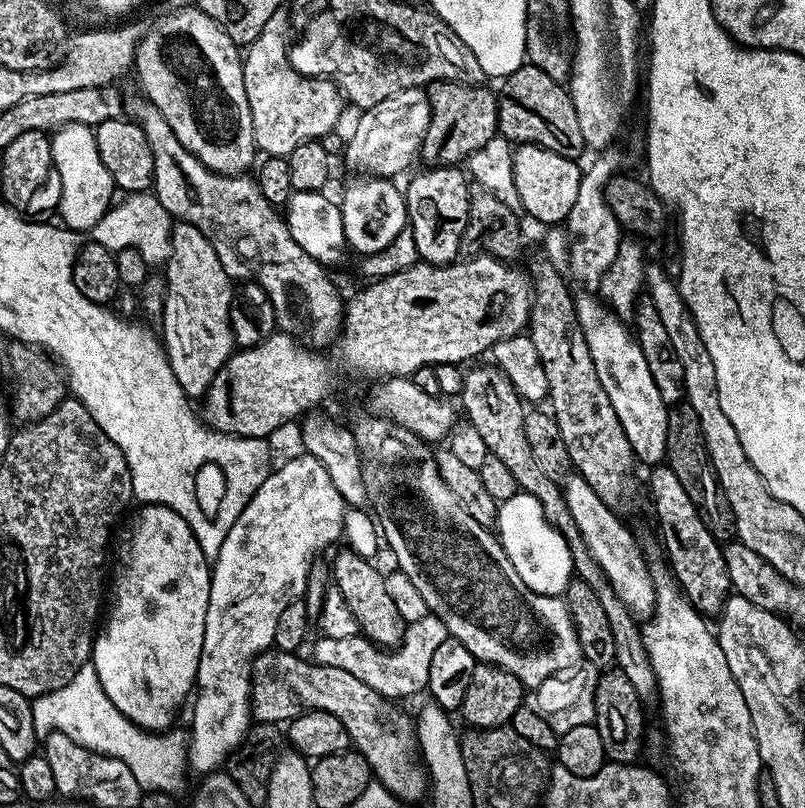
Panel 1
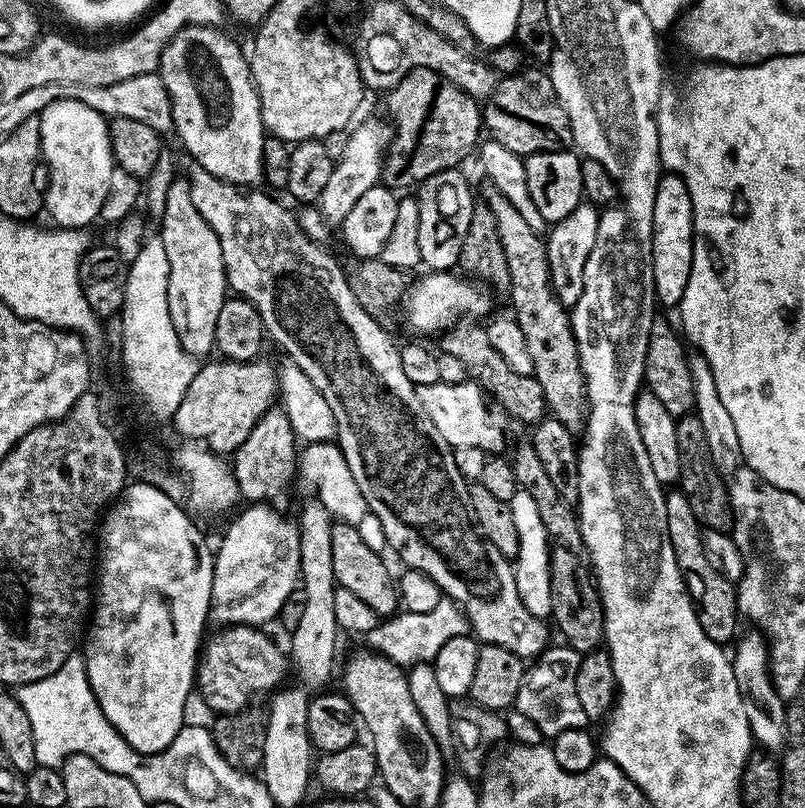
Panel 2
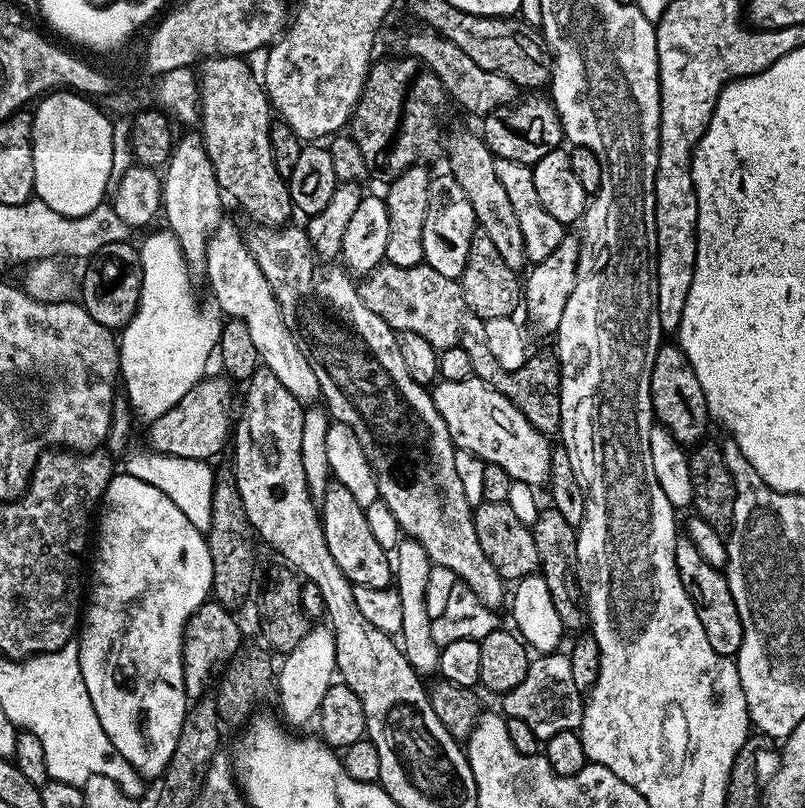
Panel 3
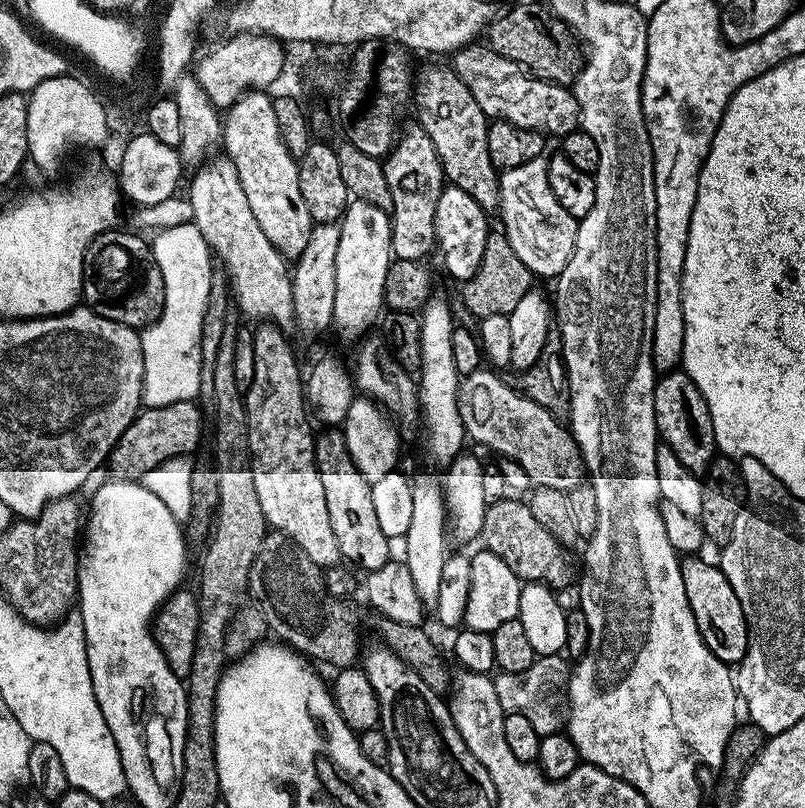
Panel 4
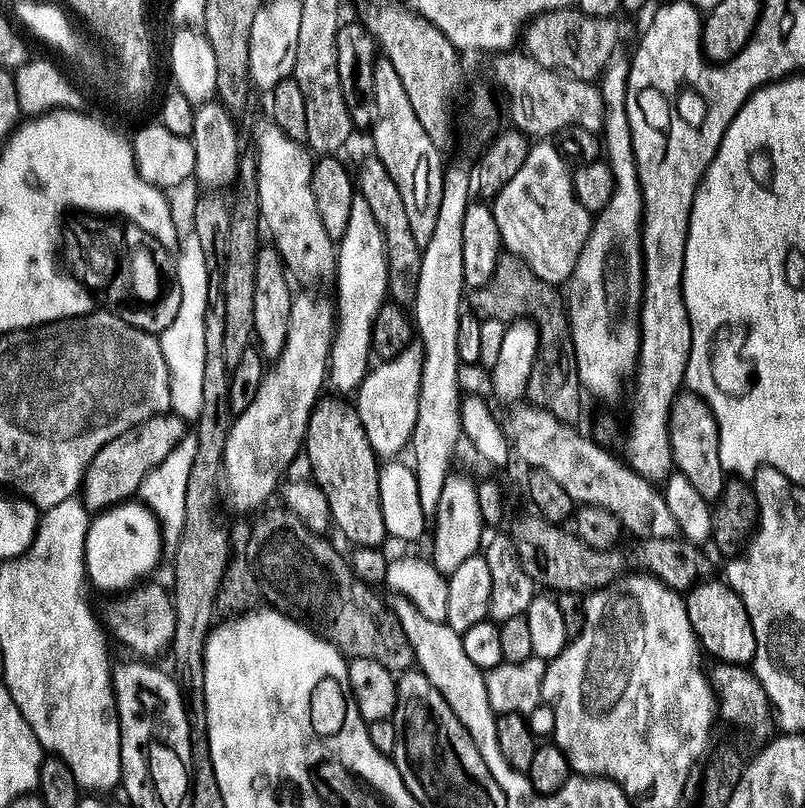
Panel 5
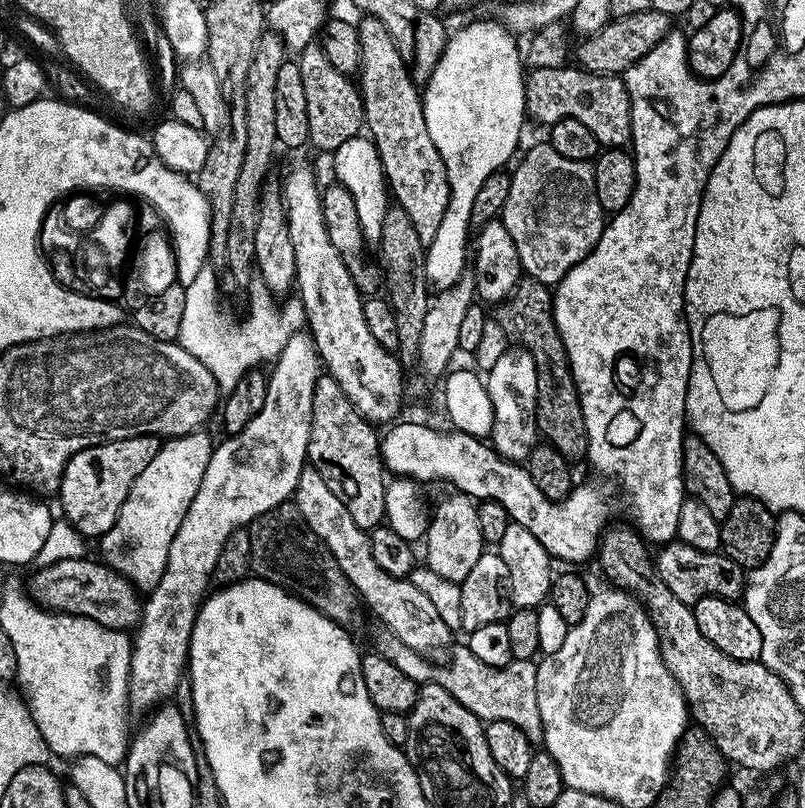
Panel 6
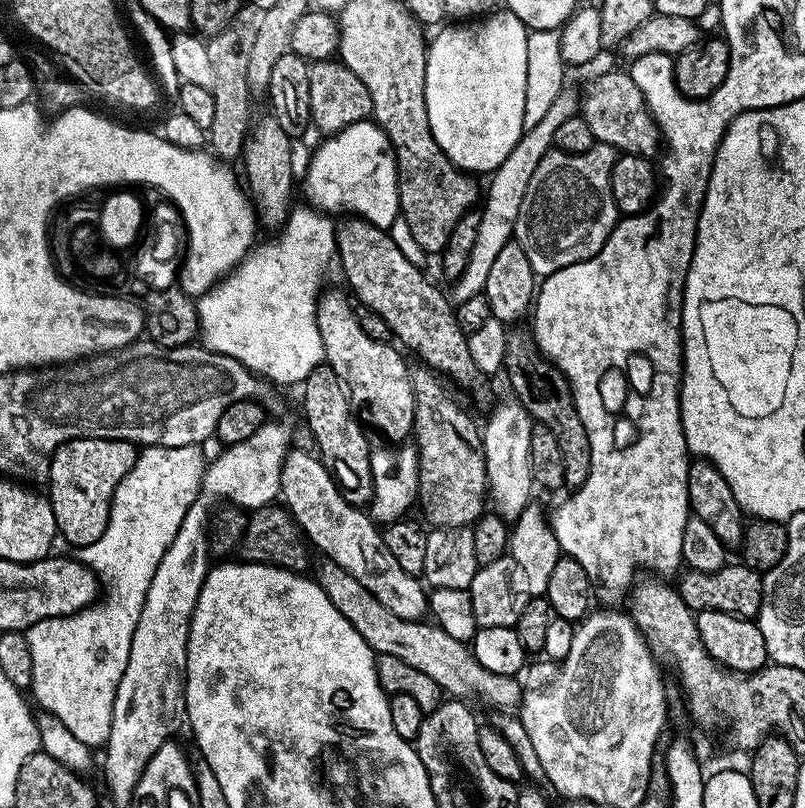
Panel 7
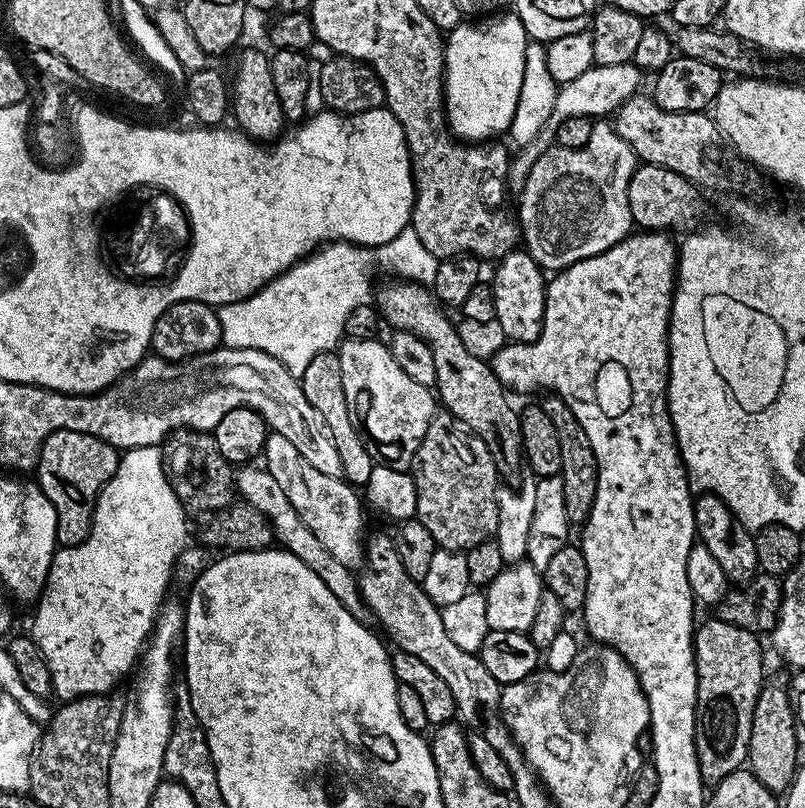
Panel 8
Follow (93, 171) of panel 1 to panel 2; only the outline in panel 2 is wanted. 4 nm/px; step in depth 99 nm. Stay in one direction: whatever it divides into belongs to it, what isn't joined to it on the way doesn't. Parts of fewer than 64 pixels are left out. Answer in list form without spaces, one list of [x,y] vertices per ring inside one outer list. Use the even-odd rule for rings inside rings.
[[[59,100],[50,102],[46,110],[39,114],[40,133],[42,134],[42,146],[40,154],[43,163],[48,164],[48,189],[42,192],[42,204],[52,215],[51,220],[61,228],[87,229],[88,223],[99,217],[102,210],[102,202],[106,199],[106,192],[110,187],[111,170],[114,165],[112,158],[112,143],[108,133],[109,121],[98,110],[90,110],[90,106],[77,100]]]

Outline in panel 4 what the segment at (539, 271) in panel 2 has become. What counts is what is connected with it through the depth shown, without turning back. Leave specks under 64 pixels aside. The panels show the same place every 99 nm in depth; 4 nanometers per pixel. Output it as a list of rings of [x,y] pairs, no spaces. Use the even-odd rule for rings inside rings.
[[[432,64],[421,72],[419,69],[414,76],[414,108],[415,104],[416,116],[420,119],[417,120],[418,127],[426,130],[430,142],[434,142],[434,150],[440,159],[445,181],[451,187],[466,190],[466,194],[470,194],[470,198],[474,198],[474,202],[478,202],[478,206],[482,206],[485,212],[495,213],[500,207],[500,178],[488,149],[490,118],[482,110],[482,106],[478,106],[478,101],[474,98],[474,94],[470,94],[466,82],[462,82],[462,78],[458,78],[458,74],[448,66],[439,68],[438,65]]]

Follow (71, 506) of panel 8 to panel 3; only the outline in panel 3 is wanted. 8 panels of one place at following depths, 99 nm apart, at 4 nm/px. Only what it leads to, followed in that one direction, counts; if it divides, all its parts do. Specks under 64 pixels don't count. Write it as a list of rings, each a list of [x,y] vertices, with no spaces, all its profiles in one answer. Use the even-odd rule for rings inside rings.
[[[223,375],[211,376],[197,382],[172,409],[147,425],[147,447],[151,451],[161,452],[164,456],[208,462],[211,461],[211,456],[216,456],[223,450],[227,440],[229,443],[230,433],[234,428],[231,388],[233,385]]]

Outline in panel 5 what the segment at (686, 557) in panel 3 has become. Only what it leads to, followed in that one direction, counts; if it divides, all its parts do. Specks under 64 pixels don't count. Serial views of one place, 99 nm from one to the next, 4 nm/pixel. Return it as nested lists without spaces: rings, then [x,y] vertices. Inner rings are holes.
[[[705,578],[694,588],[688,589],[684,605],[690,618],[690,626],[703,651],[717,661],[728,664],[751,665],[756,653],[754,630],[746,614],[742,598],[723,579]]]

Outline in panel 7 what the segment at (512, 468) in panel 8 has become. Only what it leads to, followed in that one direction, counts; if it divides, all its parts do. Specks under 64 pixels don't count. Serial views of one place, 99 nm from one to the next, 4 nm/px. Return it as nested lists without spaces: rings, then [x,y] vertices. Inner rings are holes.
[[[349,215],[341,219],[336,224],[336,252],[338,255],[338,268],[344,271],[344,276],[348,279],[348,284],[352,287],[351,295],[363,307],[374,310],[374,314],[379,314],[386,321],[386,326],[390,326],[393,337],[401,340],[406,347],[417,352],[419,359],[428,365],[433,372],[441,377],[449,376],[460,388],[465,388],[468,392],[480,392],[486,383],[486,377],[478,366],[474,366],[474,358],[470,358],[470,346],[468,337],[458,326],[453,303],[436,284],[431,284],[423,276],[421,265],[410,262],[402,250],[394,242],[394,238],[383,228],[374,226],[368,220],[361,220],[359,216]]]

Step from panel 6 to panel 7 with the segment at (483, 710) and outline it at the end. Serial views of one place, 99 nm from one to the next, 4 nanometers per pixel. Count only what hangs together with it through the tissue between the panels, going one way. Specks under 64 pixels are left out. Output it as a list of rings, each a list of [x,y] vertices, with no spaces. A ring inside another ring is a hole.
[[[327,558],[319,562],[320,569],[314,576],[326,590],[326,598],[330,598],[338,614],[342,614],[342,618],[346,618],[346,622],[350,622],[350,626],[354,626],[354,630],[358,630],[358,634],[366,638],[373,652],[402,658],[402,662],[414,666],[414,670],[422,670],[422,674],[434,678],[434,682],[438,682],[438,686],[449,697],[484,696],[485,702],[496,708],[492,710],[499,710],[504,714],[519,709],[522,684],[517,677],[490,674],[490,670],[486,670],[474,658],[467,643],[456,641],[435,623],[398,618],[398,614],[386,610],[386,606],[382,606],[382,602],[378,602],[378,598],[374,598],[374,594],[370,594],[370,590],[366,590],[362,582],[358,582],[358,578],[346,574],[342,566]]]

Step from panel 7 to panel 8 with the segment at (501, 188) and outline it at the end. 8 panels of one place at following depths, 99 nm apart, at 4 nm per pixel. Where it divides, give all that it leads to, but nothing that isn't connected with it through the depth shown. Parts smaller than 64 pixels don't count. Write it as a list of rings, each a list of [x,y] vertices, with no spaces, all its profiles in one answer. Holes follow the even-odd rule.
[[[635,63],[619,64],[618,66],[602,66],[597,64],[586,69],[582,74],[578,74],[578,78],[574,78],[569,84],[563,85],[557,91],[556,101],[554,102],[554,110],[548,119],[548,127],[543,128],[538,134],[538,138],[534,138],[529,144],[523,145],[519,149],[520,152],[511,157],[508,165],[507,183],[513,184],[516,190],[523,188],[526,178],[530,174],[530,170],[534,166],[534,162],[538,162],[540,155],[547,148],[553,147],[554,132],[553,130],[559,126],[566,118],[574,116],[590,116],[593,118],[604,118],[607,114],[615,113],[616,109],[624,104],[629,97],[637,95],[640,84],[641,69],[637,68]]]

